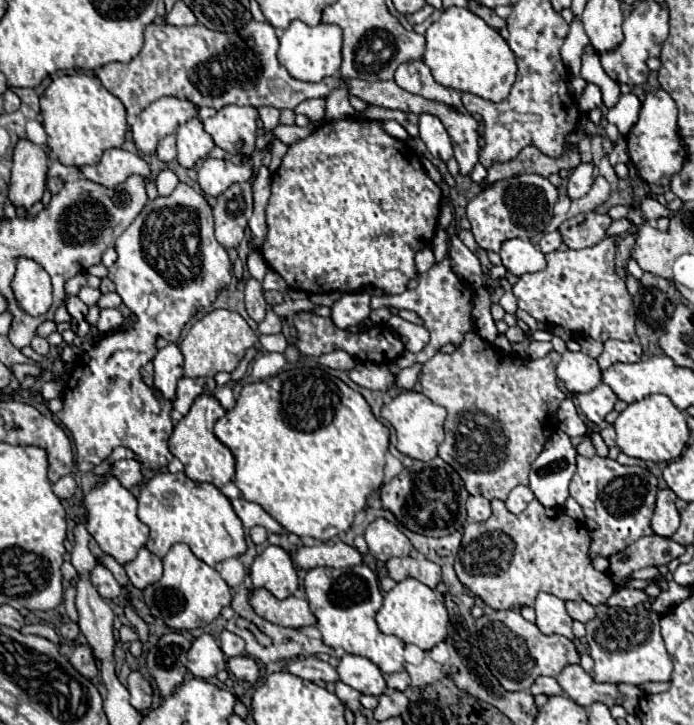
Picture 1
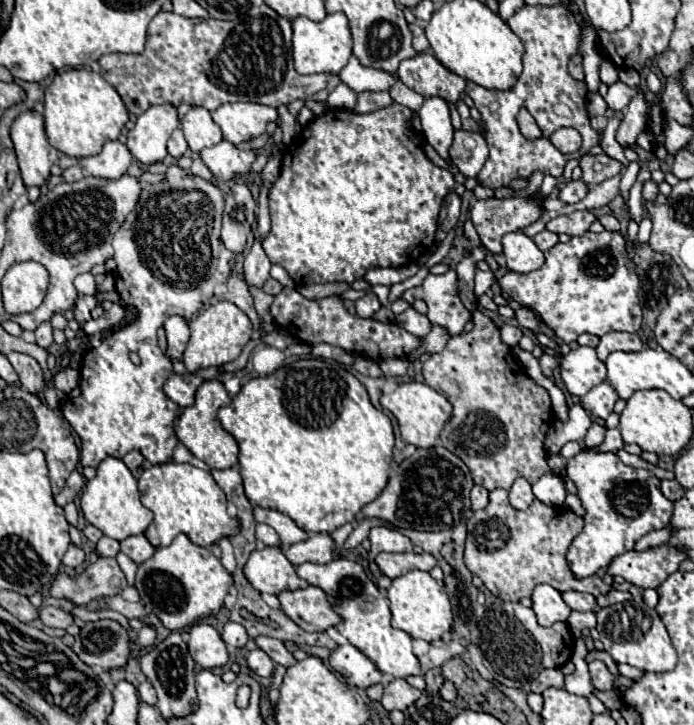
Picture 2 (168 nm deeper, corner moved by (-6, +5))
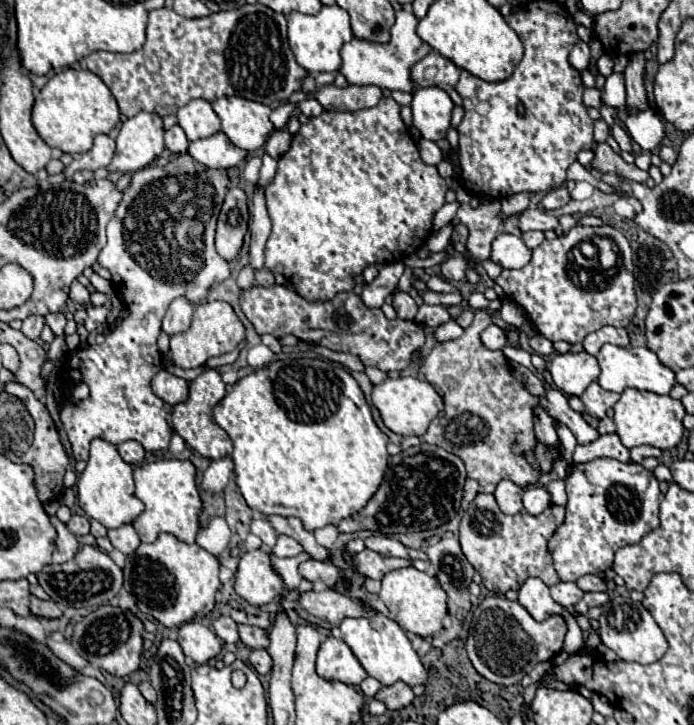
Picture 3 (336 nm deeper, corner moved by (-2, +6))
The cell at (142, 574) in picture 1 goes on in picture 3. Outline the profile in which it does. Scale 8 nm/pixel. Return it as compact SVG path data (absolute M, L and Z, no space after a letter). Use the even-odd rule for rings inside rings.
M121 525L117 529L109 529L107 537L111 539L111 545L115 549L119 549L121 553L125 553L125 555L133 553L139 547L139 543L141 543L139 535L133 529L133 525Z

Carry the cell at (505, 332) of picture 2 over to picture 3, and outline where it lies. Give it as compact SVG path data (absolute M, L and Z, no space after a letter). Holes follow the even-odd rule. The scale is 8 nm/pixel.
M489 325L483 333L481 333L481 343L487 349L503 349L507 345L507 337L503 337L503 329L497 325Z

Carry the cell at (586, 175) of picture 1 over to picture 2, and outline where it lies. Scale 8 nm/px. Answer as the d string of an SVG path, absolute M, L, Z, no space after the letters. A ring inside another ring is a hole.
M571 180L569 184L563 186L559 198L561 198L563 202L567 202L567 204L575 204L575 202L583 200L585 194L587 194L587 184L585 184L583 180Z

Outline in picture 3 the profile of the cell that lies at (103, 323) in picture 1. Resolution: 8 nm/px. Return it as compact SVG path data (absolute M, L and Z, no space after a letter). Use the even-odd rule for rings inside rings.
M89 305L87 307L87 320L84 323L89 333L96 330L97 326L106 321L109 309L105 306Z

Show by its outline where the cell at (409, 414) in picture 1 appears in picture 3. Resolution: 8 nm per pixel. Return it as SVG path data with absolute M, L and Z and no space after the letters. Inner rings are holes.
M387 377L383 383L373 387L371 395L373 405L377 407L385 427L389 427L397 435L423 435L429 427L429 423L443 411L443 399L439 393L429 385L427 381L415 379L415 377Z

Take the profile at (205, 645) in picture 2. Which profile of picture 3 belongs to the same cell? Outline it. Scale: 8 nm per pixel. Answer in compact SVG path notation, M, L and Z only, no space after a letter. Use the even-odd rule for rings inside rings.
M191 621L183 623L179 629L179 645L187 657L191 657L195 663L207 663L209 659L217 657L221 653L221 641L219 637L205 627L203 623Z

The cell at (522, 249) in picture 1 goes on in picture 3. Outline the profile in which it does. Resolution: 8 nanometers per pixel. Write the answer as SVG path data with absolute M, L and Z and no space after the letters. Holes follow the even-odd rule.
M501 233L493 241L491 249L491 261L499 263L505 269L521 269L531 259L531 251L523 243L521 237Z

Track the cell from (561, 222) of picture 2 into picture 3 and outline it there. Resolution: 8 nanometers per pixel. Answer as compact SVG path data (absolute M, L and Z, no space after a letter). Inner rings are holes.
M527 207L525 211L519 213L519 225L521 231L531 231L531 229L539 229L539 231L547 231L547 229L555 229L557 227L557 217L549 215L545 211Z

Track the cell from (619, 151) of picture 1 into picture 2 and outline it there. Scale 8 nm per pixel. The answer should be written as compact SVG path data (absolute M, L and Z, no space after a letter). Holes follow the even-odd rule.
M639 92L631 104L625 110L625 118L621 120L621 126L617 130L617 142L627 148L627 146L635 146L639 134L647 128L647 110L649 104L645 102L643 94Z

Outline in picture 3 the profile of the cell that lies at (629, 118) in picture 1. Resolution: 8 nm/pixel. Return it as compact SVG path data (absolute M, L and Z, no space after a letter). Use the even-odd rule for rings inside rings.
M611 73L601 91L601 99L605 105L621 109L625 105L625 77L623 73Z

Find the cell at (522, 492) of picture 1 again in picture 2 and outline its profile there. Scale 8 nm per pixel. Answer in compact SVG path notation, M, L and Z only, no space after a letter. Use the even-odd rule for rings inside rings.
M517 478L515 484L509 490L509 502L511 502L511 506L517 508L517 510L525 510L533 500L535 500L535 496L533 496L531 484L525 478Z

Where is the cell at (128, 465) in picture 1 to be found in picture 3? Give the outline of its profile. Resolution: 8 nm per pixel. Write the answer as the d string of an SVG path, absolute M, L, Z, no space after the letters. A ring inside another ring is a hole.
M123 441L117 445L117 451L129 465L139 465L145 459L145 449L137 441Z

